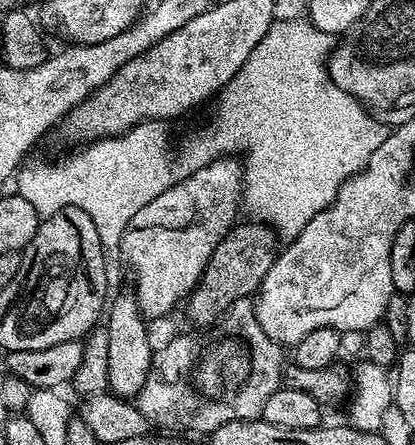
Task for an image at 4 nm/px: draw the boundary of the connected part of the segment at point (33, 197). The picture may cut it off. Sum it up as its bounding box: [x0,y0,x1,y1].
[16,18,388,247]

